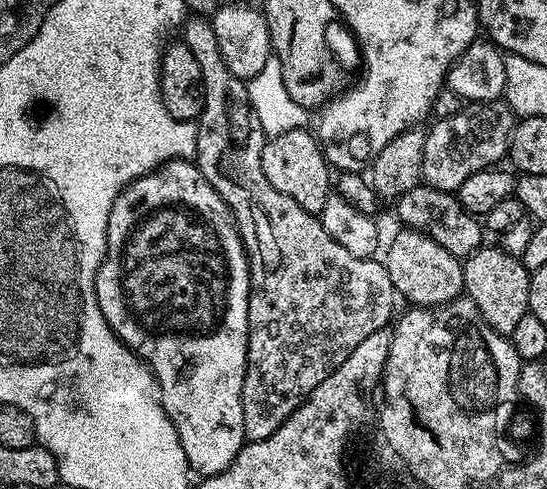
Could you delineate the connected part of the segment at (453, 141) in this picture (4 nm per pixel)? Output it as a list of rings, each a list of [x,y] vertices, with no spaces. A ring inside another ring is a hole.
[[[474,102],[463,107],[460,114],[452,114],[452,118],[435,119],[434,125],[426,132],[424,142],[424,162],[422,163],[422,179],[425,183],[445,192],[457,193],[458,188],[472,174],[485,168],[495,167],[498,160],[507,155],[510,147],[510,134],[512,131],[512,113],[502,102]]]

